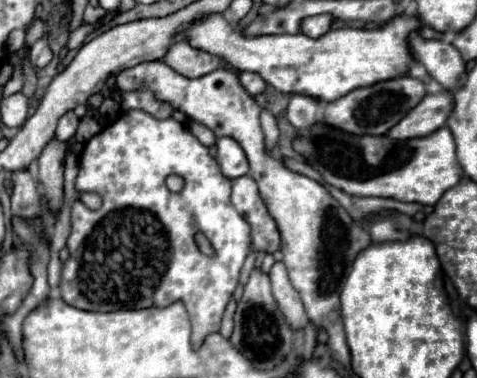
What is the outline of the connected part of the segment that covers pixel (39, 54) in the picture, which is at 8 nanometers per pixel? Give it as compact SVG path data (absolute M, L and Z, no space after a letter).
M39 39L39 41L31 47L31 63L33 63L33 67L41 69L41 67L45 67L51 59L53 59L53 53L51 53L51 47L49 47L47 39Z

